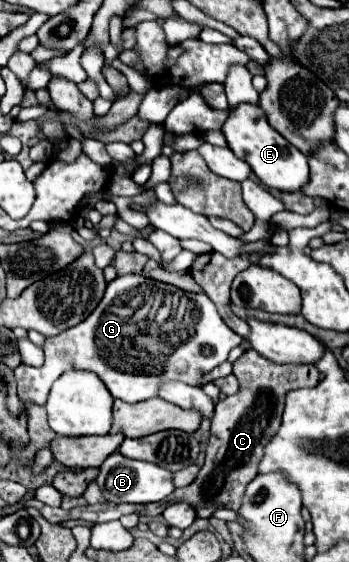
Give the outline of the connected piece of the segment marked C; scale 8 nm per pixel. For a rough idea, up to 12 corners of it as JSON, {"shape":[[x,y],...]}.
{"shape":[[248,349],[236,395],[212,417],[206,461],[166,503],[198,517],[238,509],[276,435],[288,391],[316,365]]}

